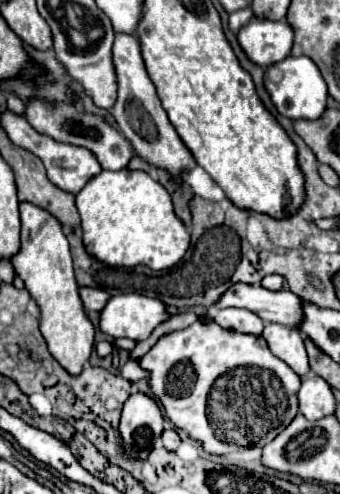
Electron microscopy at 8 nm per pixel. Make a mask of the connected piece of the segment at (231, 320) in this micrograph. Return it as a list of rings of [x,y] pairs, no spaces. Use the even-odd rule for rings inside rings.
[[[221,309],[213,317],[221,327],[239,331],[239,333],[251,333],[251,335],[261,335],[261,329],[265,327],[263,321],[247,311],[247,309]]]

